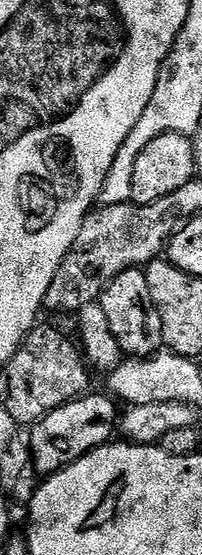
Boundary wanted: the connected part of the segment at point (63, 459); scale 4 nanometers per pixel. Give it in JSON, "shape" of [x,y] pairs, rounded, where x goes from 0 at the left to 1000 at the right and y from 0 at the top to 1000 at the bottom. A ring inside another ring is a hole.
{"shape":[[[421,710],[337,728],[307,728],[238,742],[178,764],[153,766],[158,834],[173,849],[213,854],[302,850],[327,840],[386,832],[436,814],[500,807],[559,791],[554,777],[584,771],[579,723],[550,712]]]}

